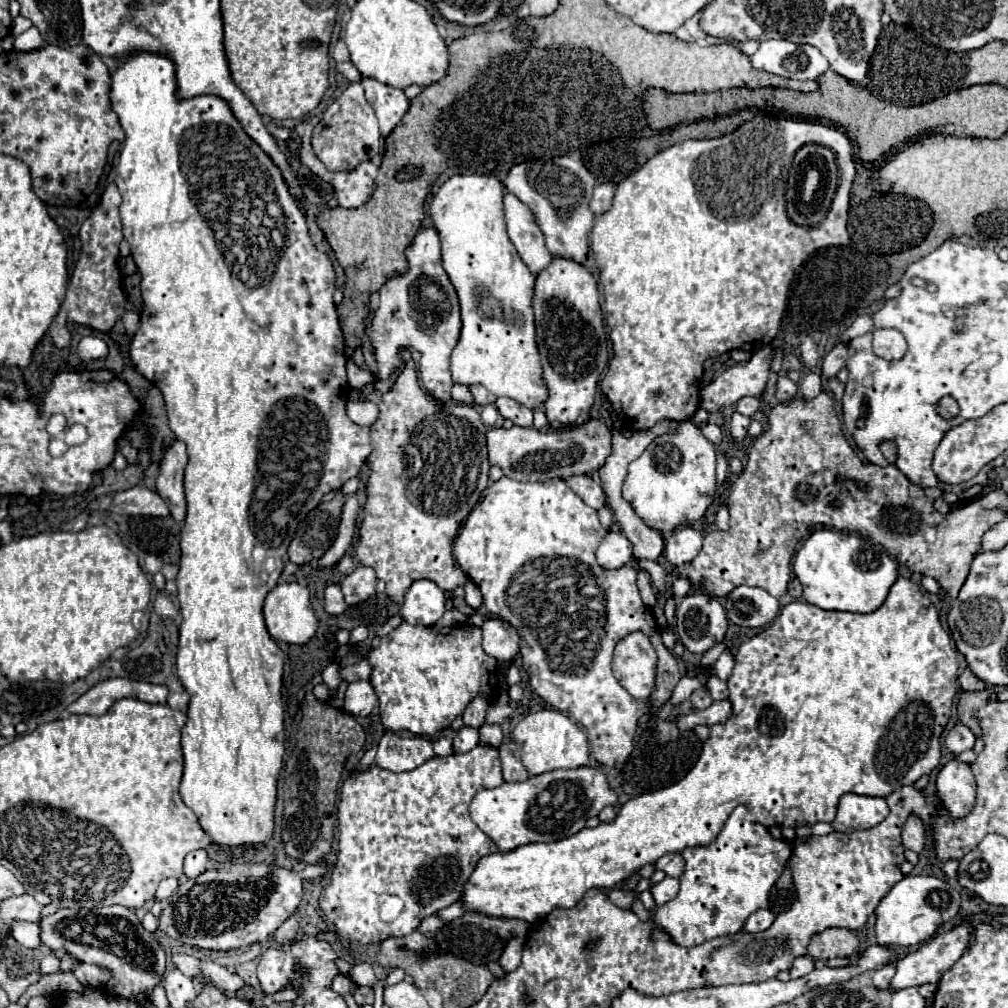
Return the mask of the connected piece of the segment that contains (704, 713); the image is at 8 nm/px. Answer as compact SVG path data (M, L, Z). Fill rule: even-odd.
M724 699L724 701L712 701L712 705L706 709L690 709L688 713L674 717L672 721L678 725L680 731L688 731L698 725L724 723L730 717L732 717L732 703Z

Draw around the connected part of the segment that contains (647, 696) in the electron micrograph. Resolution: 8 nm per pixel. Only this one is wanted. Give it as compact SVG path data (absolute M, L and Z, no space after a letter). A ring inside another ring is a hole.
M634 631L616 645L612 671L636 701L648 703L652 701L656 687L656 663L658 655L650 643L650 637Z

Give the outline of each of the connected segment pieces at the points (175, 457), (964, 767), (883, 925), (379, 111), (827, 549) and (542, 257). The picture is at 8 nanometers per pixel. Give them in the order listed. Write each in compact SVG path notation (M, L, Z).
M174 441L172 447L164 451L164 461L160 465L160 475L156 479L158 495L166 501L170 515L182 523L186 519L186 499L184 499L184 467L188 463L186 445Z
M958 759L948 761L936 777L936 793L950 819L966 817L976 799L976 781L970 765Z
M906 875L900 883L896 883L890 893L880 901L880 905L876 907L876 941L880 945L900 945L900 947L910 947L910 945L920 945L928 939L932 939L938 929L946 923L950 923L960 909L960 893L956 891L954 885L938 879L938 877L930 877L930 875Z
M362 79L362 87L366 89L366 101L372 105L380 121L382 137L388 137L408 111L410 101L402 89L394 89L376 79Z
M824 527L815 530L794 557L794 573L804 587L804 599L820 609L832 611L850 611L850 613L872 613L888 597L890 587L898 579L898 563L886 553L886 549L868 537L858 533Z
M512 193L504 195L504 211L510 241L514 243L520 259L528 265L530 273L538 275L552 261L542 241L542 231L534 225L530 209L526 209L526 205L522 205L522 201L518 201Z

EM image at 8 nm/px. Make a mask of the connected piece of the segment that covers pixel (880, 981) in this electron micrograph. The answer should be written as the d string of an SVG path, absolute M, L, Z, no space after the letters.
M886 965L886 967L878 969L878 971L874 973L874 987L876 987L876 989L884 989L884 991L890 991L890 981L892 981L894 973L896 973L894 965Z

